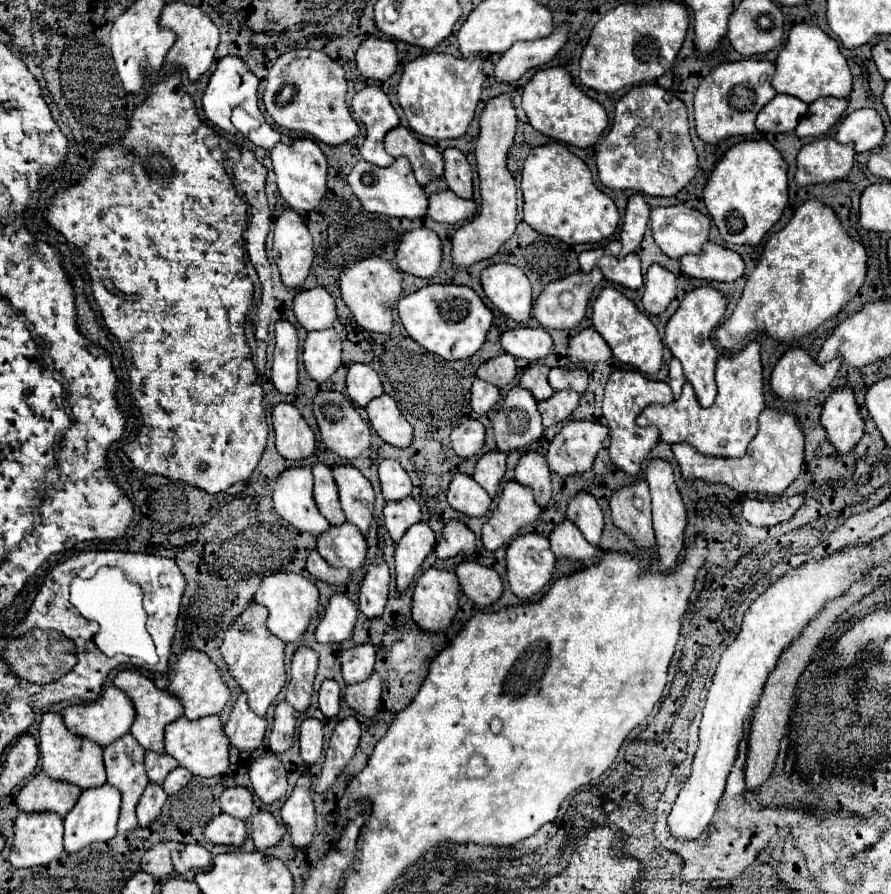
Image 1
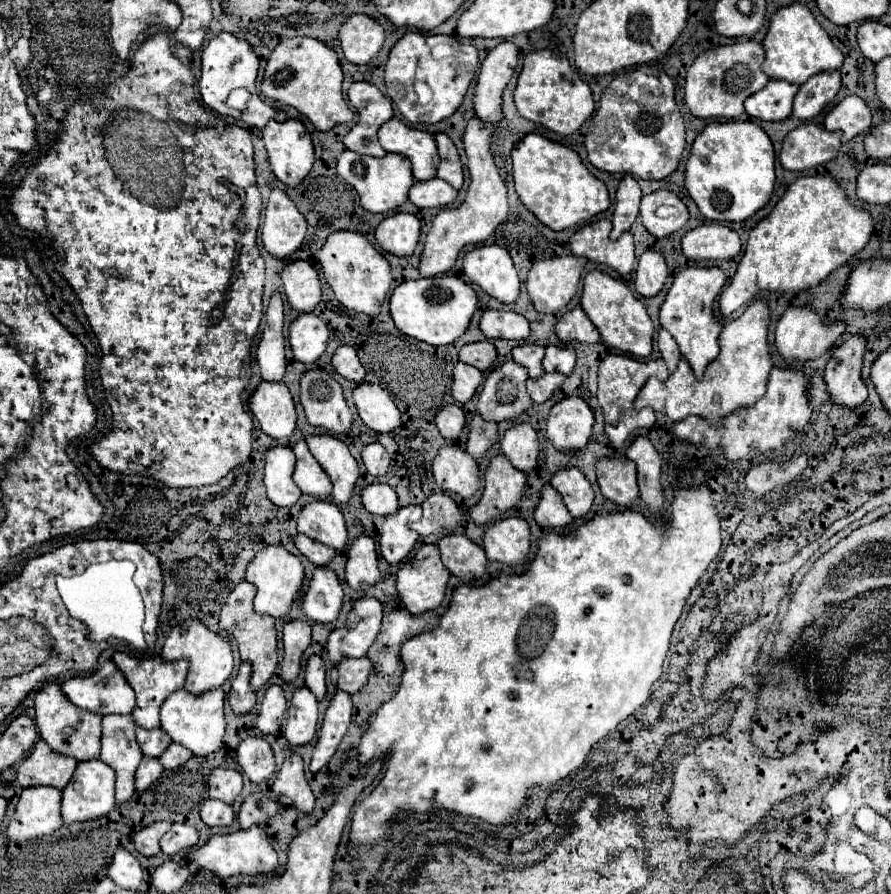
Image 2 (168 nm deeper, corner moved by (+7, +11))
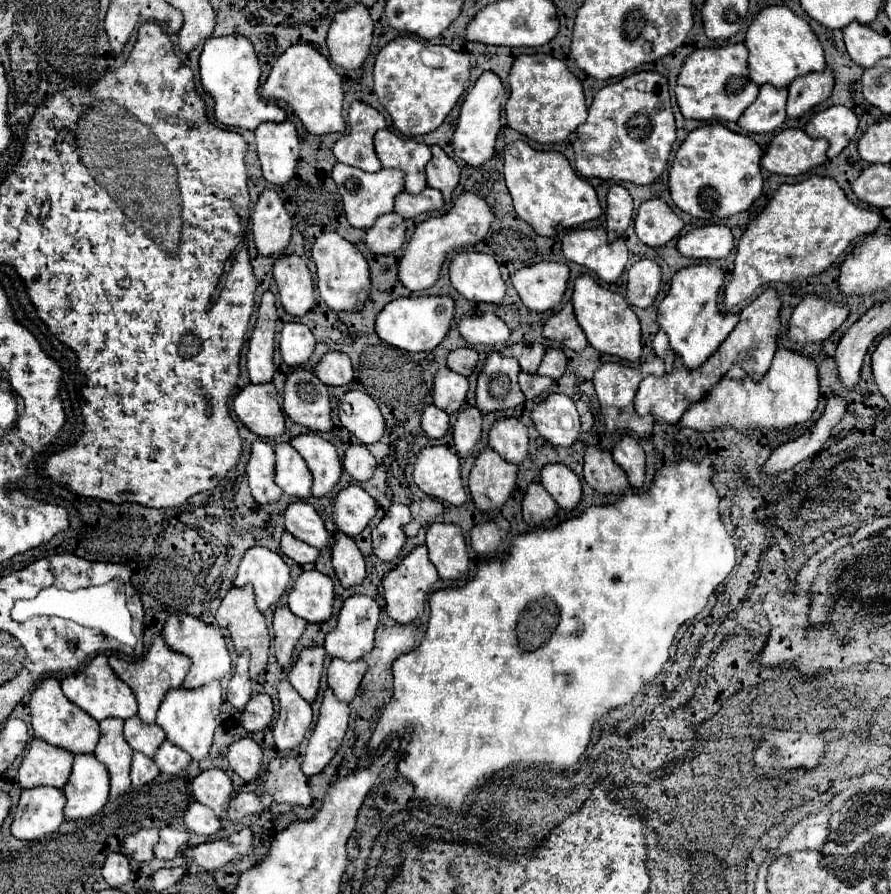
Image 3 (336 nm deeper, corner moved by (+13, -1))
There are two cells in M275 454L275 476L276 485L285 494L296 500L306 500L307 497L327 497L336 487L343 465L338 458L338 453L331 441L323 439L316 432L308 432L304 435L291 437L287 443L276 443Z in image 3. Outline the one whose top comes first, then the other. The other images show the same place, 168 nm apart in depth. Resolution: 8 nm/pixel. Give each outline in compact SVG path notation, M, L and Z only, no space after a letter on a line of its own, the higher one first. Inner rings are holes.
M316 432L291 437L289 443L300 452L312 473L312 496L327 497L336 487L343 472L334 444Z
M276 443L275 476L276 485L285 494L296 500L306 500L312 496L313 478L300 452L290 443Z

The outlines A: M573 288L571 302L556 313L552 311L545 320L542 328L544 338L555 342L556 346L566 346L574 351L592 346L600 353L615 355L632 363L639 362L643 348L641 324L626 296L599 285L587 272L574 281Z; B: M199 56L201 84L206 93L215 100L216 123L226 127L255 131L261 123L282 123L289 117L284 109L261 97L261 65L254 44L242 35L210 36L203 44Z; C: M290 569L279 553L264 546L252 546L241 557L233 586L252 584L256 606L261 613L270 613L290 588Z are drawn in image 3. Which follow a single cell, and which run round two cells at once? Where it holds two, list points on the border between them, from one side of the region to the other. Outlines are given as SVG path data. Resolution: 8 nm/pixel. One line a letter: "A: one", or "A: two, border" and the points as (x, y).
A: two, border (572, 302), (575, 319), (589, 345)
B: one
C: one

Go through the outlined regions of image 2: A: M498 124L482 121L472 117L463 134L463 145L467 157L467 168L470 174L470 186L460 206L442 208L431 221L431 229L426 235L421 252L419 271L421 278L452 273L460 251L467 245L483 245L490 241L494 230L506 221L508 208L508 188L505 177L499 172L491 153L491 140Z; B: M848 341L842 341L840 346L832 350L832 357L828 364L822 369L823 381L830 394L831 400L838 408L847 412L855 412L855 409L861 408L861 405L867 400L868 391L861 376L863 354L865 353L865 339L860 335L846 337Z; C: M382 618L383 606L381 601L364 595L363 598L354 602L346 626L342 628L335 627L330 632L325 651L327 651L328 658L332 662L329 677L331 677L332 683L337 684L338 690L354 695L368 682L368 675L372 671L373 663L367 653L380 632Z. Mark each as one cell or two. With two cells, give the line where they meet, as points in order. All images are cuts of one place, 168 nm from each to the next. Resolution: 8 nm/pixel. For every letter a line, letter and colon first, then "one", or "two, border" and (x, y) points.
A: one
B: one
C: two, border (366, 656), (345, 658), (336, 668), (338, 674), (336, 677), (337, 683)

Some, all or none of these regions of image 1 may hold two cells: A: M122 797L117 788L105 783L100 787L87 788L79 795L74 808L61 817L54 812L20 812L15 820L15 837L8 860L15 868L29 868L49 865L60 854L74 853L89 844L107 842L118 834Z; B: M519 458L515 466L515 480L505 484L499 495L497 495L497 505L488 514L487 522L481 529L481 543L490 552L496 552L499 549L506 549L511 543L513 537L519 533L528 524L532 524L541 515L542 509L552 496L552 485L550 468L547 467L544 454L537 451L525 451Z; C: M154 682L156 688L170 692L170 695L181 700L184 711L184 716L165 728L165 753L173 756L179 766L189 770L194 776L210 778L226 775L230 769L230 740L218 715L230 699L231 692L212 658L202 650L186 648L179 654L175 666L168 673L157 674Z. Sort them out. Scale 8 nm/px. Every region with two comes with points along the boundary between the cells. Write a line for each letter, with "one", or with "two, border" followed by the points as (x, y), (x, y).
A: two, border (64, 817), (63, 849), (65, 851)
B: two, border (514, 480), (528, 486), (532, 490), (534, 502), (541, 509)
C: two, border (217, 715), (205, 715), (197, 719), (188, 719), (184, 716)

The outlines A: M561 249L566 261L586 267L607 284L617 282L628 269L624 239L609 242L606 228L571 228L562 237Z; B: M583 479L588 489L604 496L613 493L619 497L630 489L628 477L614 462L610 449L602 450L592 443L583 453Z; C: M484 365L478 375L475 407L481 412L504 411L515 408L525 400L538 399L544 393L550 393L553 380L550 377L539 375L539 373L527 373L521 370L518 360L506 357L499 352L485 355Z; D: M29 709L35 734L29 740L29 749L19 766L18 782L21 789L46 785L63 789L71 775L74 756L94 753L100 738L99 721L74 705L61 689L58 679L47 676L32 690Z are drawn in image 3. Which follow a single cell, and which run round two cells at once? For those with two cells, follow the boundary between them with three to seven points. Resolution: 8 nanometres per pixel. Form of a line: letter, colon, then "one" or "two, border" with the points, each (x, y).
A: one
B: one
C: two, border (521, 370), (517, 374), (517, 381), (525, 399)
D: two, border (35, 736), (39, 736), (58, 747), (65, 748), (74, 755)

